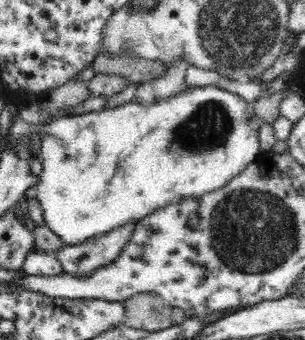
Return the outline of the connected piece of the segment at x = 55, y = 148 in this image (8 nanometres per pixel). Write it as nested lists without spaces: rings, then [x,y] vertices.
[[[212,85],[203,87],[190,88],[177,97],[164,102],[144,106],[130,102],[114,109],[105,108],[100,112],[89,112],[82,115],[72,116],[65,115],[62,118],[57,118],[54,122],[46,125],[35,125],[35,129],[42,137],[42,154],[44,157],[43,170],[39,175],[39,181],[36,185],[36,197],[40,200],[42,210],[44,210],[45,226],[50,227],[67,245],[78,246],[90,239],[97,237],[100,234],[106,234],[126,225],[132,220],[141,220],[155,209],[167,206],[176,198],[198,198],[200,195],[209,191],[214,191],[222,187],[227,181],[233,177],[237,177],[246,169],[246,165],[254,162],[258,153],[261,152],[259,147],[259,127],[264,124],[253,110],[252,103],[246,102],[240,95],[228,93],[228,91]]]

